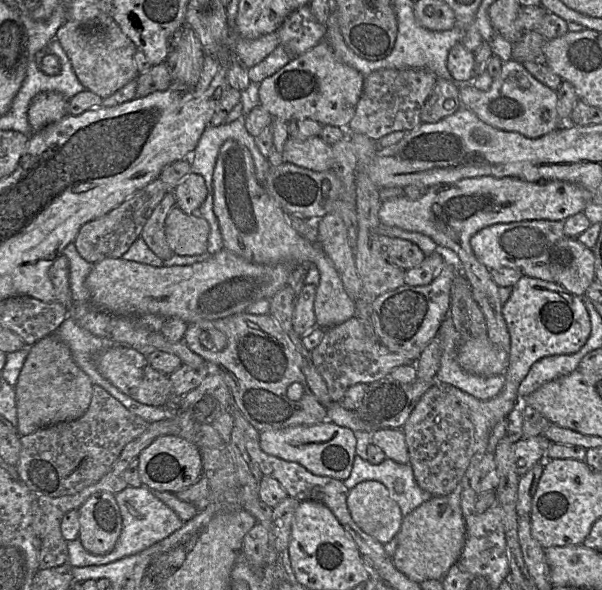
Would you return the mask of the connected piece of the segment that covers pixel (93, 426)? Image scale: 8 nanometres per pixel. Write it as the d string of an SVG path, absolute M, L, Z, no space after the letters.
M93 385L90 405L80 418L45 426L20 437L16 465L19 480L30 491L49 497L76 494L108 473L125 445L144 433L149 425L101 386Z

